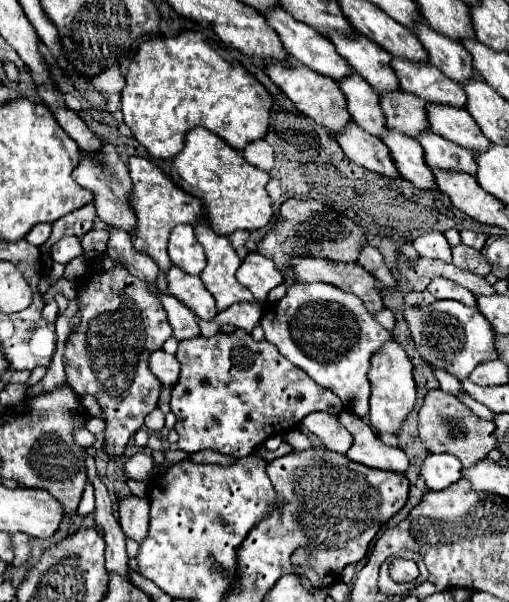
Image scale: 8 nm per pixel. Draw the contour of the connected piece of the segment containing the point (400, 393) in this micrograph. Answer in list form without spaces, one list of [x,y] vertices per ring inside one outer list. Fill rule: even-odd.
[[[389,341],[389,345],[385,345],[385,349],[381,349],[381,353],[373,355],[371,369],[369,369],[369,381],[371,381],[369,421],[371,421],[371,427],[379,435],[383,435],[383,433],[397,435],[403,427],[403,421],[413,411],[413,407],[415,407],[415,381],[413,381],[411,371],[413,371],[413,365],[397,341]]]

